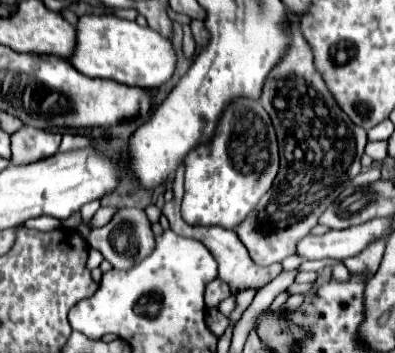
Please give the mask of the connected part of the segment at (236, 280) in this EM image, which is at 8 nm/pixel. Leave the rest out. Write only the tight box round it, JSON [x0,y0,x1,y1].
[163,192,281,294]

